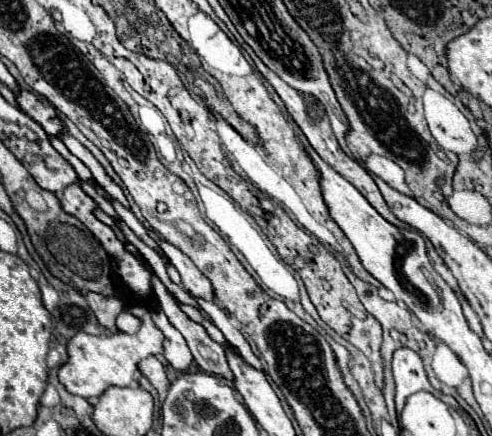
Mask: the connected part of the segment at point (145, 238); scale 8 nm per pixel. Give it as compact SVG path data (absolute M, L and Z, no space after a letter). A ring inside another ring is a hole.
M115 199L111 201L111 205L113 205L113 209L117 211L117 215L123 219L123 223L125 223L125 225L127 225L127 227L129 227L129 229L131 229L131 231L133 231L133 233L135 233L135 235L145 243L145 245L149 245L149 247L151 247L151 249L155 249L161 257L165 257L163 249L155 243L155 239L151 239L151 235L147 233L147 229L137 221L137 217L135 217L127 207L123 207L123 205L121 205L119 201L115 201Z

